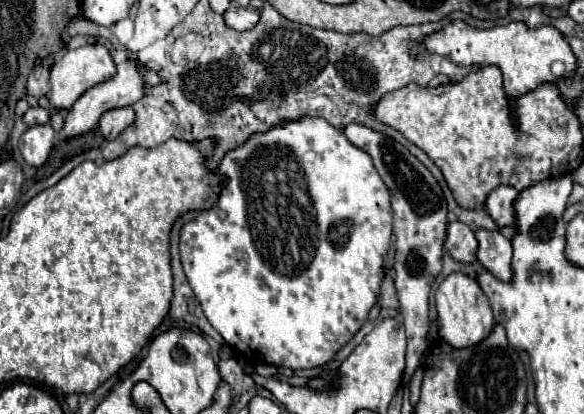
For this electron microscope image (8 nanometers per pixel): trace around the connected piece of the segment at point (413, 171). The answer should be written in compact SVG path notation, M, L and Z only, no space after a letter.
M350 124L344 130L346 138L358 146L360 150L372 156L372 162L382 176L384 184L390 190L392 198L392 212L394 212L394 236L396 236L396 292L400 300L400 316L408 336L408 352L406 352L406 372L404 382L408 384L412 374L422 366L424 354L428 350L426 334L428 334L428 294L434 278L442 270L442 248L446 240L446 226L448 226L448 208L446 198L430 174L430 170L412 156L402 144L396 140L372 132L360 124Z

